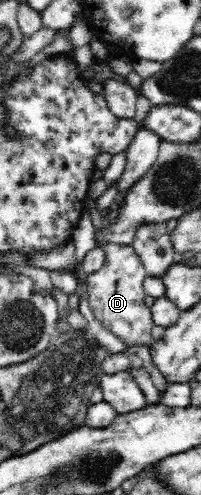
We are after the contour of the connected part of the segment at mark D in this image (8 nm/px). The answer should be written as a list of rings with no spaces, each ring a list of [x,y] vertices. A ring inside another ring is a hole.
[[[102,239],[100,247],[105,253],[105,262],[97,272],[88,275],[83,281],[86,286],[87,303],[95,319],[100,320],[111,334],[121,338],[128,353],[132,355],[134,346],[150,346],[153,342],[151,330],[156,324],[151,307],[145,304],[147,294],[143,286],[148,274],[139,255],[131,246],[105,243]]]

